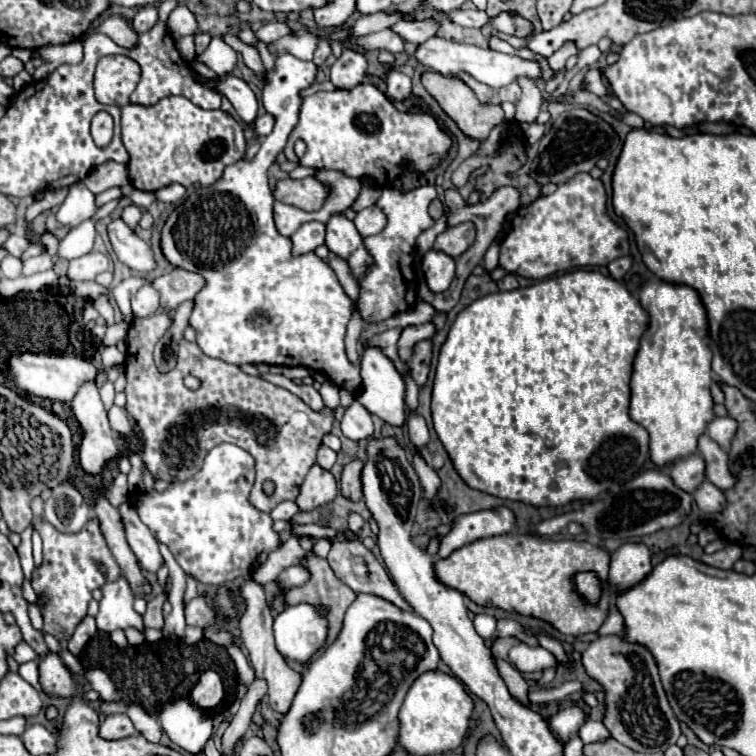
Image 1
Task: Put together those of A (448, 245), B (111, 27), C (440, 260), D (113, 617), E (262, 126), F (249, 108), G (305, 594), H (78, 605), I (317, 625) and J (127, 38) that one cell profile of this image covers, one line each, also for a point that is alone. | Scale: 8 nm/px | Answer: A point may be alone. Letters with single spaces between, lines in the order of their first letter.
A
B J
C
D
E
F
G
H
I

